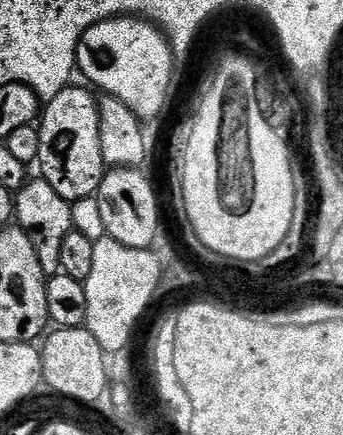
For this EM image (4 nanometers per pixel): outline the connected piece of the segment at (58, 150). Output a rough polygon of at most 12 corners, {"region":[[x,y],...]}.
{"region":[[98,100],[45,101],[36,168],[60,198],[93,197],[108,168]]}

